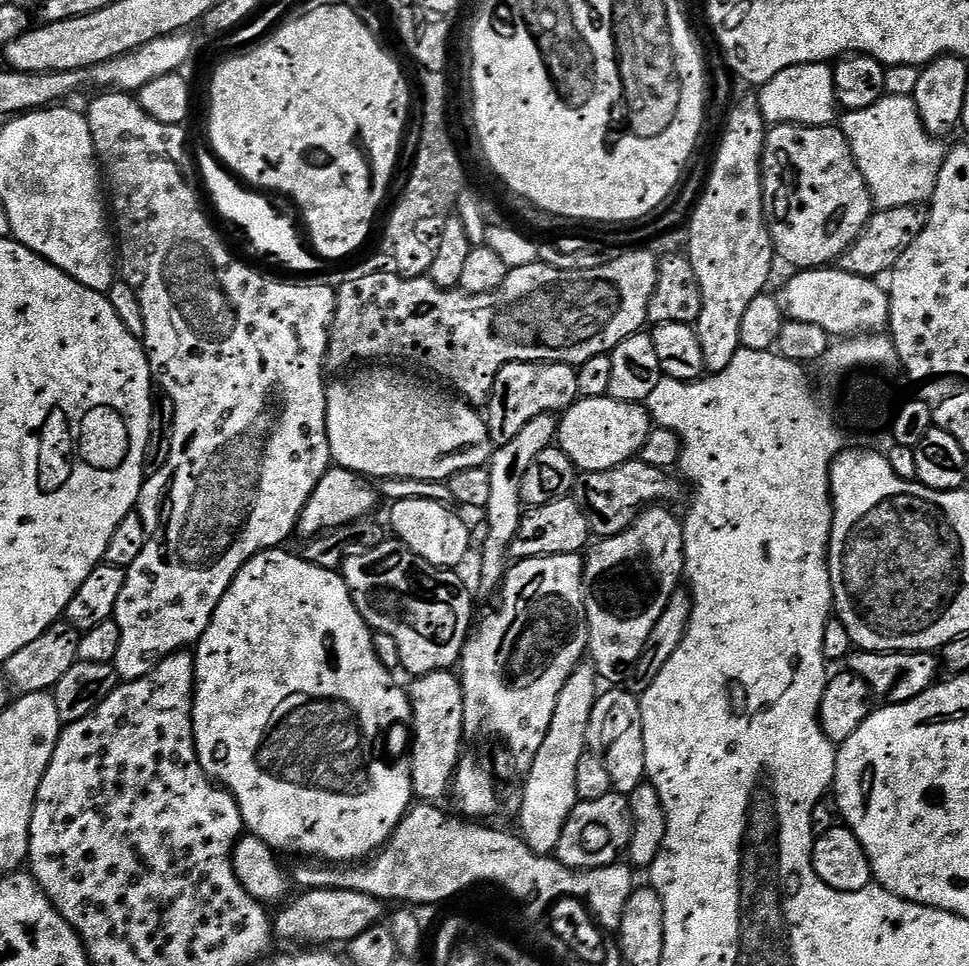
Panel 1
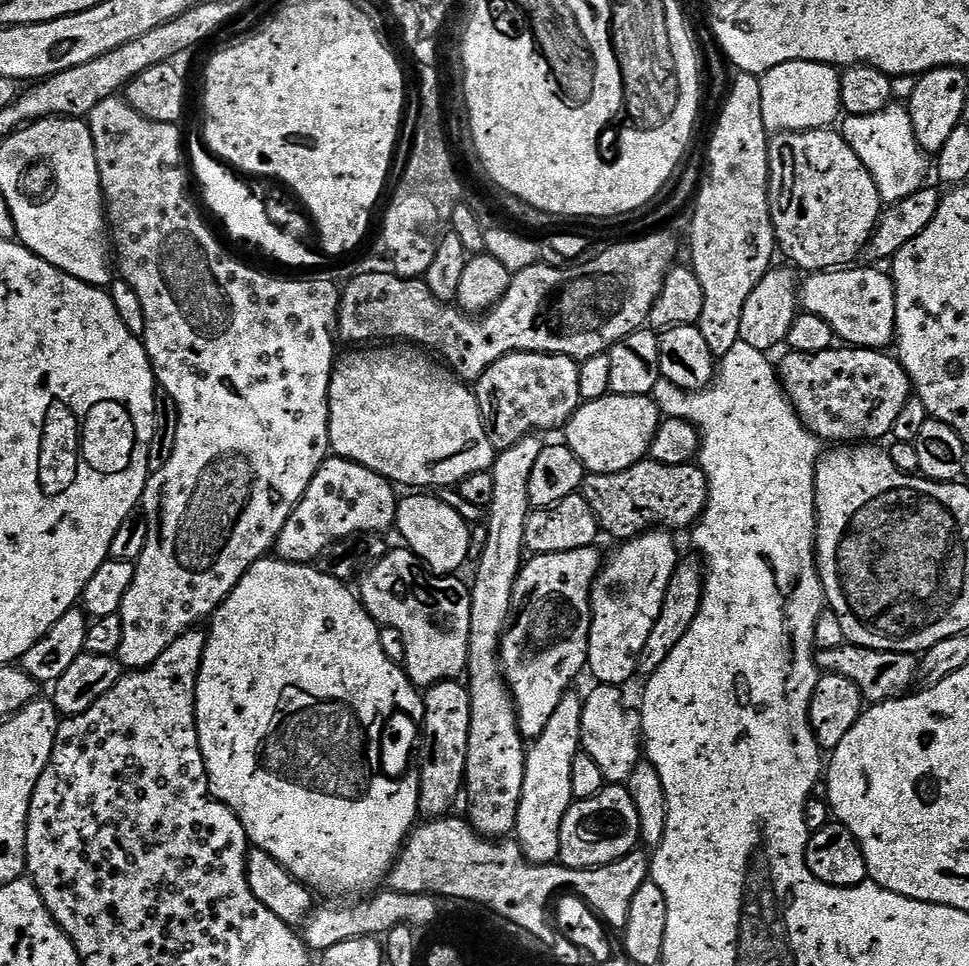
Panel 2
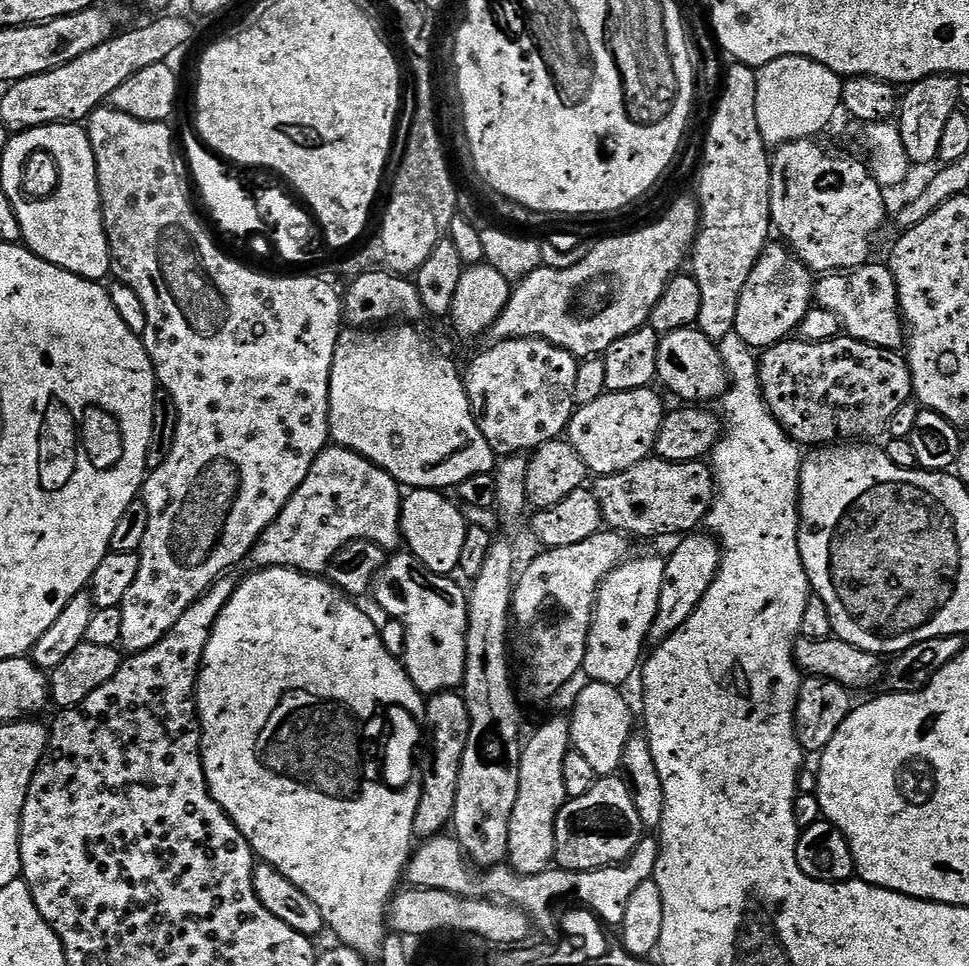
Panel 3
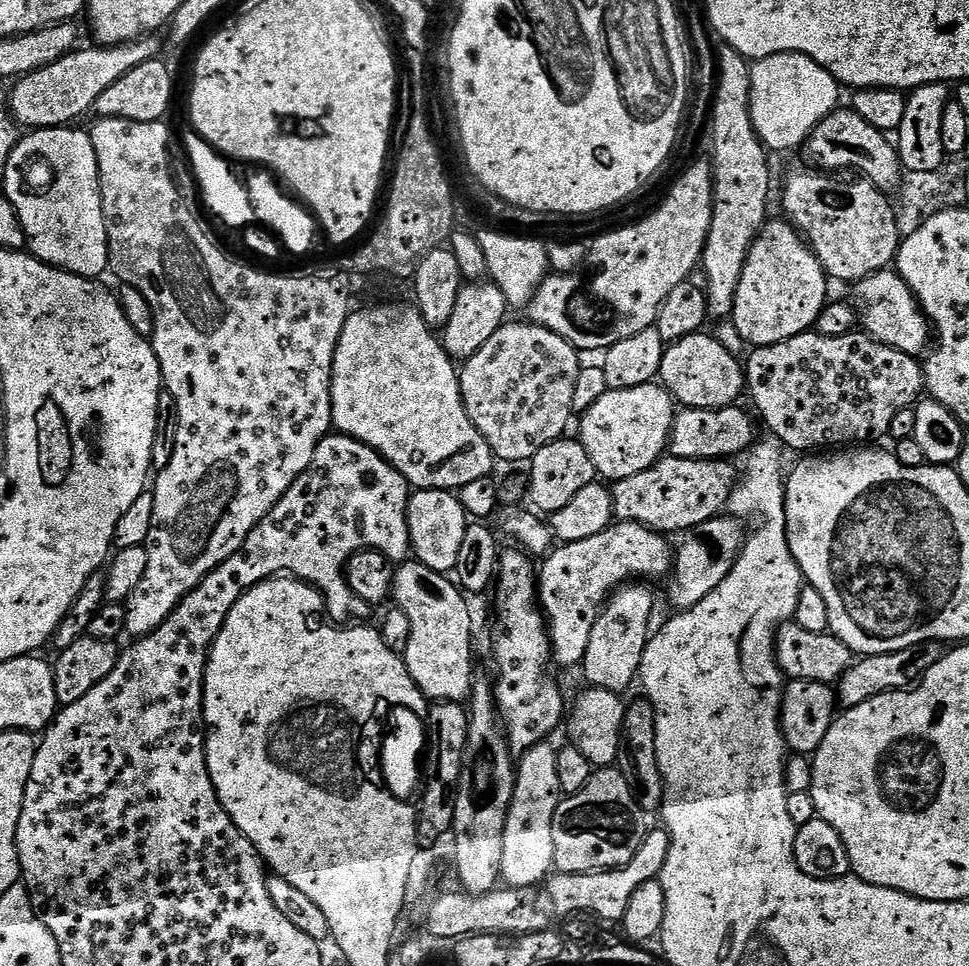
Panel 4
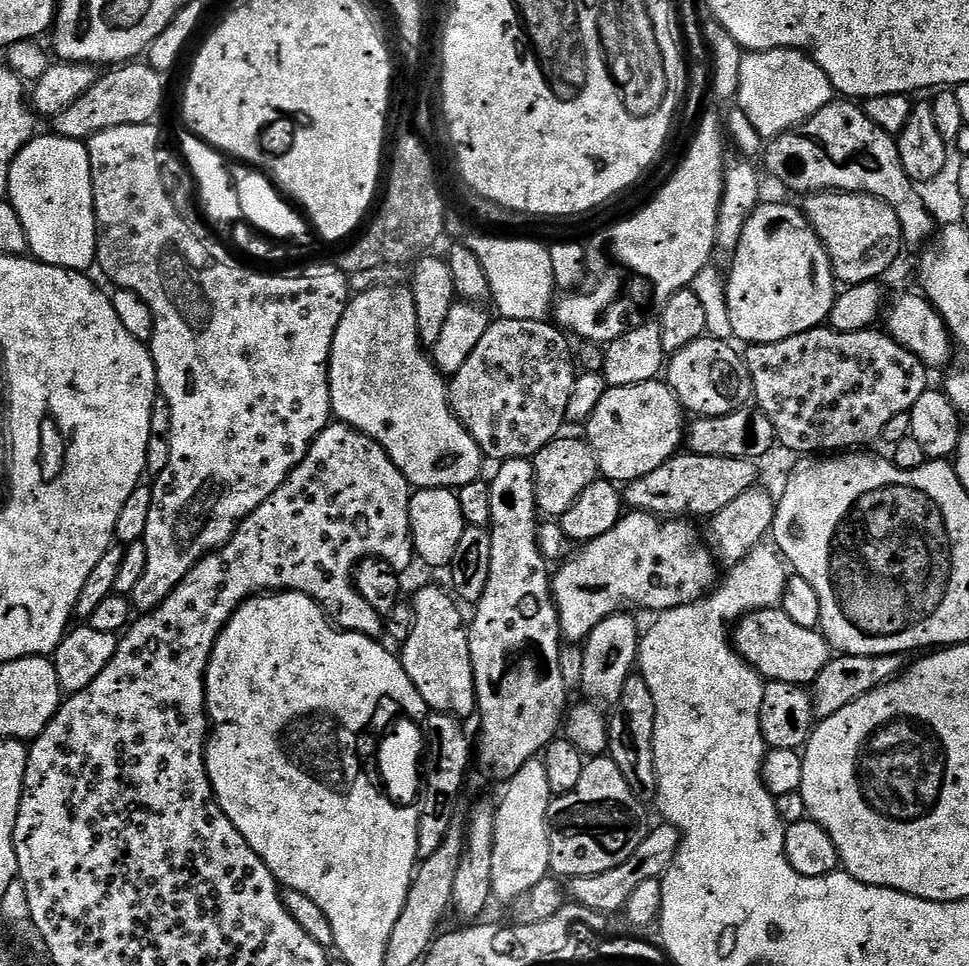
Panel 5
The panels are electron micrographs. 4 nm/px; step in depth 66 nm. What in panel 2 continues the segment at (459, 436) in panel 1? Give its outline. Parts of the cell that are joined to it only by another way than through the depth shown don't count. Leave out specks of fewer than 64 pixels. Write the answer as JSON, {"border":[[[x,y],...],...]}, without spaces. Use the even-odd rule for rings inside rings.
{"border":[[[404,342],[360,346],[348,351],[352,352],[345,356],[343,353],[337,359],[328,391],[328,443],[335,455],[374,470],[393,485],[405,484],[408,490],[459,486],[470,474],[491,469],[498,453],[490,446],[490,438],[486,438],[476,393],[455,372],[437,362],[427,351]]]}

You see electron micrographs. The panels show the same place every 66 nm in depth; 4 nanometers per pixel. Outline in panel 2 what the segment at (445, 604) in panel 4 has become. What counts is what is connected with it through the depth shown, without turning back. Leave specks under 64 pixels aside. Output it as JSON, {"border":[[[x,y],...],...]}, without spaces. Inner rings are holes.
{"border":[[[399,547],[393,552],[392,549],[385,551],[382,559],[359,577],[358,595],[364,609],[377,624],[402,634],[402,667],[417,689],[427,690],[443,680],[454,680],[465,675],[472,593],[469,585],[459,580],[459,575],[437,576],[425,568],[424,563],[407,547]]]}

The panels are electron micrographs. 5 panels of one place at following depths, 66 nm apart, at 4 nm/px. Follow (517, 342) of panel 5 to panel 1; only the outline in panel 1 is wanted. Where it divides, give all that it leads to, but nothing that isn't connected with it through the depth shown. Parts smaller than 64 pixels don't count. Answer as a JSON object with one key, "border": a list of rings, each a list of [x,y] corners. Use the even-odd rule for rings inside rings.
{"border":[[[514,362],[502,366],[502,370],[498,370],[494,378],[492,395],[489,396],[486,405],[488,433],[493,445],[510,442],[510,438],[515,438],[533,418],[563,413],[571,404],[576,403],[579,396],[578,378],[573,365]]]}

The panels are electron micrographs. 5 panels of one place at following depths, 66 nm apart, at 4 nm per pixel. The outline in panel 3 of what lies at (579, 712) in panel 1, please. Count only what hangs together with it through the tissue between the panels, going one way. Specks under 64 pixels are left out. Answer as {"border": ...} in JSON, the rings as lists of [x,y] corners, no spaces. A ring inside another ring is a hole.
{"border":[[[556,716],[553,720],[548,720],[529,740],[523,745],[520,754],[520,777],[518,778],[518,802],[514,802],[514,814],[510,818],[510,834],[508,835],[508,859],[507,863],[515,872],[522,876],[530,874],[538,874],[544,872],[547,868],[553,867],[556,858],[556,816],[560,813],[560,808],[564,805],[564,801],[568,799],[566,794],[566,782],[562,782],[562,762],[566,762],[566,754],[570,751],[569,743],[569,721],[563,716]]]}

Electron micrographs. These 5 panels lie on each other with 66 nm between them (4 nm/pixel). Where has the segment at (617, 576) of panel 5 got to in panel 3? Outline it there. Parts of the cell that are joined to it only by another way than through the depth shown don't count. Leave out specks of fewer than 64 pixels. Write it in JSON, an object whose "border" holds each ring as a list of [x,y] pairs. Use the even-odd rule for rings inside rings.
{"border":[[[601,530],[586,538],[586,542],[541,551],[541,556],[534,557],[528,569],[519,573],[512,593],[511,615],[528,643],[524,648],[528,680],[538,699],[551,701],[557,690],[581,675],[596,592],[602,581],[629,559],[628,544],[629,537],[615,530]]]}

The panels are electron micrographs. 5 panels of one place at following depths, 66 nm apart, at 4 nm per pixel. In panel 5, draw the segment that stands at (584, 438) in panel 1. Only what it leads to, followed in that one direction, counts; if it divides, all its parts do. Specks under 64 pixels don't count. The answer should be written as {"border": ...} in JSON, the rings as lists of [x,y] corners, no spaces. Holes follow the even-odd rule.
{"border":[[[659,379],[634,386],[609,388],[602,402],[586,422],[586,439],[596,456],[599,475],[613,482],[631,482],[658,470],[681,451],[686,440],[685,409],[680,400]]]}

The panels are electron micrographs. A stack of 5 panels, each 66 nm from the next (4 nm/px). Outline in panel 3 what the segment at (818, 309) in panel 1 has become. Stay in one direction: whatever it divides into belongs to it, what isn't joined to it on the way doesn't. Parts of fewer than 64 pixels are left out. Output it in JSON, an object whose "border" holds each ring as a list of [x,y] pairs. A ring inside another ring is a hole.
{"border":[[[869,262],[861,268],[821,275],[814,284],[814,300],[819,307],[837,316],[841,329],[855,340],[870,346],[900,350],[906,344],[906,329],[900,314],[900,300],[896,296],[896,279],[887,263],[876,263]]]}

